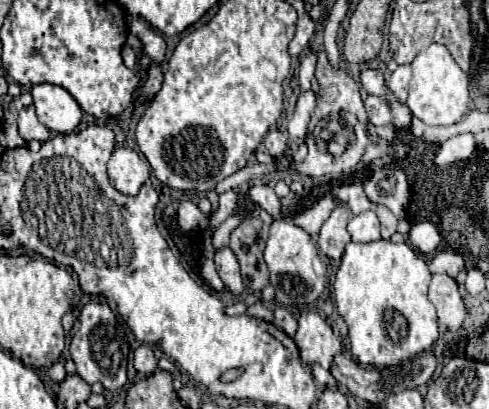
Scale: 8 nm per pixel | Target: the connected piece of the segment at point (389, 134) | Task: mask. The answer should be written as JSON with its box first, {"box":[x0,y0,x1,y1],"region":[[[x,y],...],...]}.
{"box":[365,123,395,141],"region":[[[365,123],[365,129],[369,131],[369,135],[375,135],[375,137],[381,137],[387,141],[395,139],[395,129],[391,129],[391,127],[373,127],[373,125]]]}

